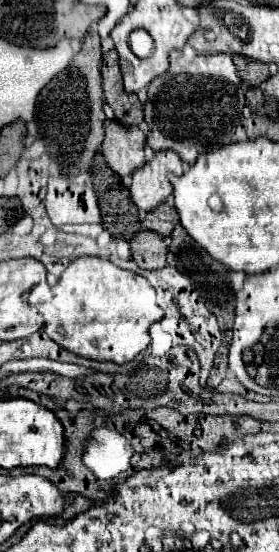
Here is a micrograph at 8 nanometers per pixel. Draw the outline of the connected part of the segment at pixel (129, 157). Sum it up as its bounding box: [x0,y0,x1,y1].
[101,120,147,176]

